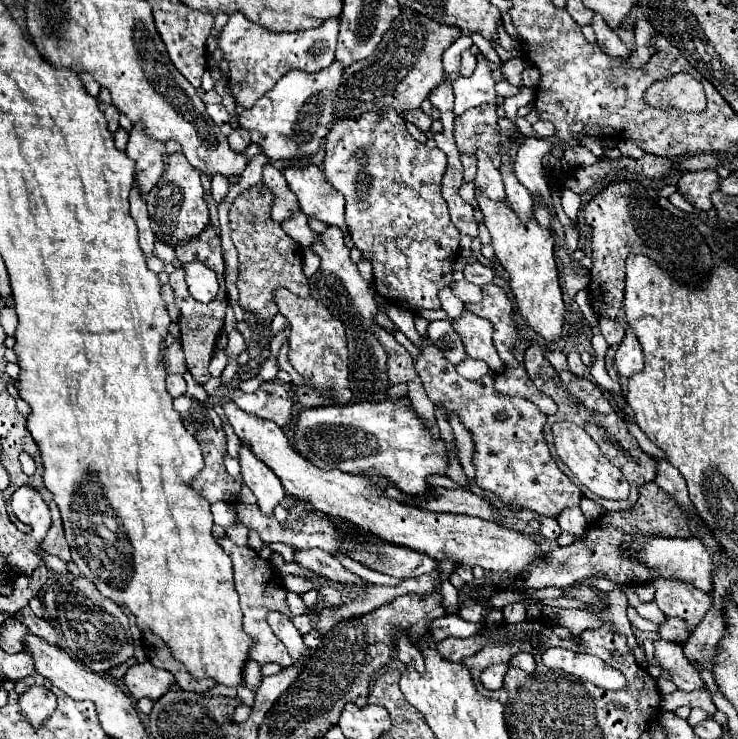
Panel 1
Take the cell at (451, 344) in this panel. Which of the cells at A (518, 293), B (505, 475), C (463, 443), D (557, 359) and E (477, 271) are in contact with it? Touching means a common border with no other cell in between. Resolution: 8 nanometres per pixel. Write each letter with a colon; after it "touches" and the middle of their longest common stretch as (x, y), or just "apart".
A: apart
B: touches (442, 352)
C: apart
D: apart
E: apart

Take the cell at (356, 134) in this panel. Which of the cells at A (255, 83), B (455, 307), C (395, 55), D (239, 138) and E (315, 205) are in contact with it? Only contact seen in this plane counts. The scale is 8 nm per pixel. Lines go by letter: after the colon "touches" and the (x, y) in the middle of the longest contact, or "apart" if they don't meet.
A: apart
B: touches (438, 296)
C: touches (373, 112)
D: apart
E: touches (341, 194)

